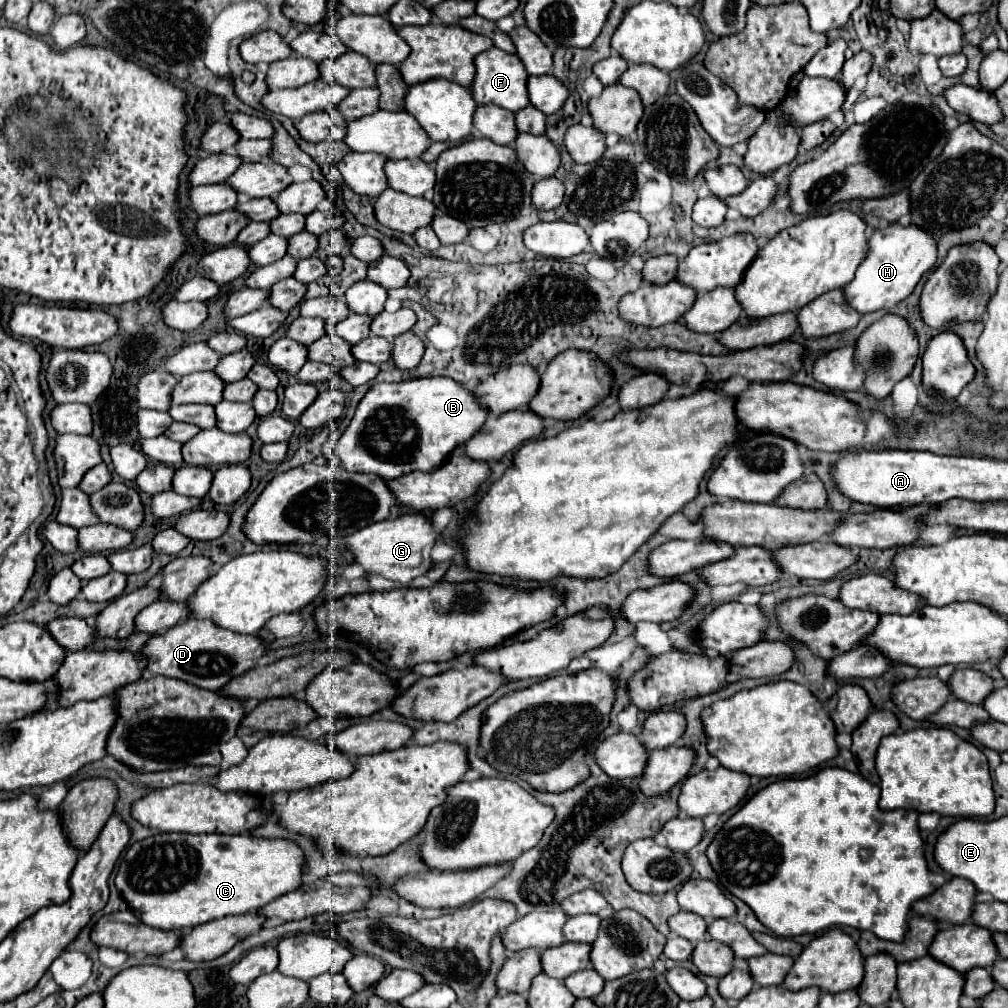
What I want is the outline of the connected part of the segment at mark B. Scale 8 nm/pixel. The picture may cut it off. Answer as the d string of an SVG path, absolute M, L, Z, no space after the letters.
M450 376L374 384L358 404L346 432L338 442L328 442L324 452L326 456L336 454L338 464L350 472L378 474L388 480L416 470L430 472L482 430L488 412L470 388Z

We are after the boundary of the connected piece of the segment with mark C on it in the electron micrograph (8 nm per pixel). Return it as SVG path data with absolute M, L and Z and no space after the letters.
M160 832L124 850L116 888L148 926L184 930L230 914L258 912L274 898L298 890L304 866L302 848L286 838Z

